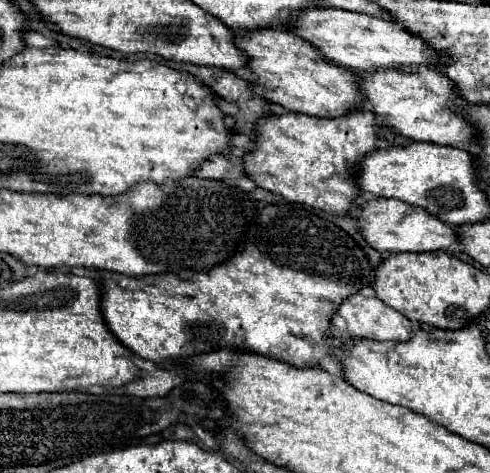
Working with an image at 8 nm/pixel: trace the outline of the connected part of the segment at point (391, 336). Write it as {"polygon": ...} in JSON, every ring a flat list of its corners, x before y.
{"polygon":[[362,294,350,296,342,306,336,310,332,317,332,325,338,332,338,338,341,342,350,342,355,339,372,338,372,340,392,340,392,342,408,342,412,334,420,328,416,322,408,320,406,316,398,314,394,308,386,306,380,298,366,298]]}

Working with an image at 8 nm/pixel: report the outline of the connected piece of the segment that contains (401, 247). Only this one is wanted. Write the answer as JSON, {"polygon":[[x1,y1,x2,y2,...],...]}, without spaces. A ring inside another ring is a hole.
{"polygon":[[378,198,364,202,358,226,368,244,380,252,436,252,460,246,460,238,454,226,448,226,440,218,428,214,424,208,404,204,402,200]]}

